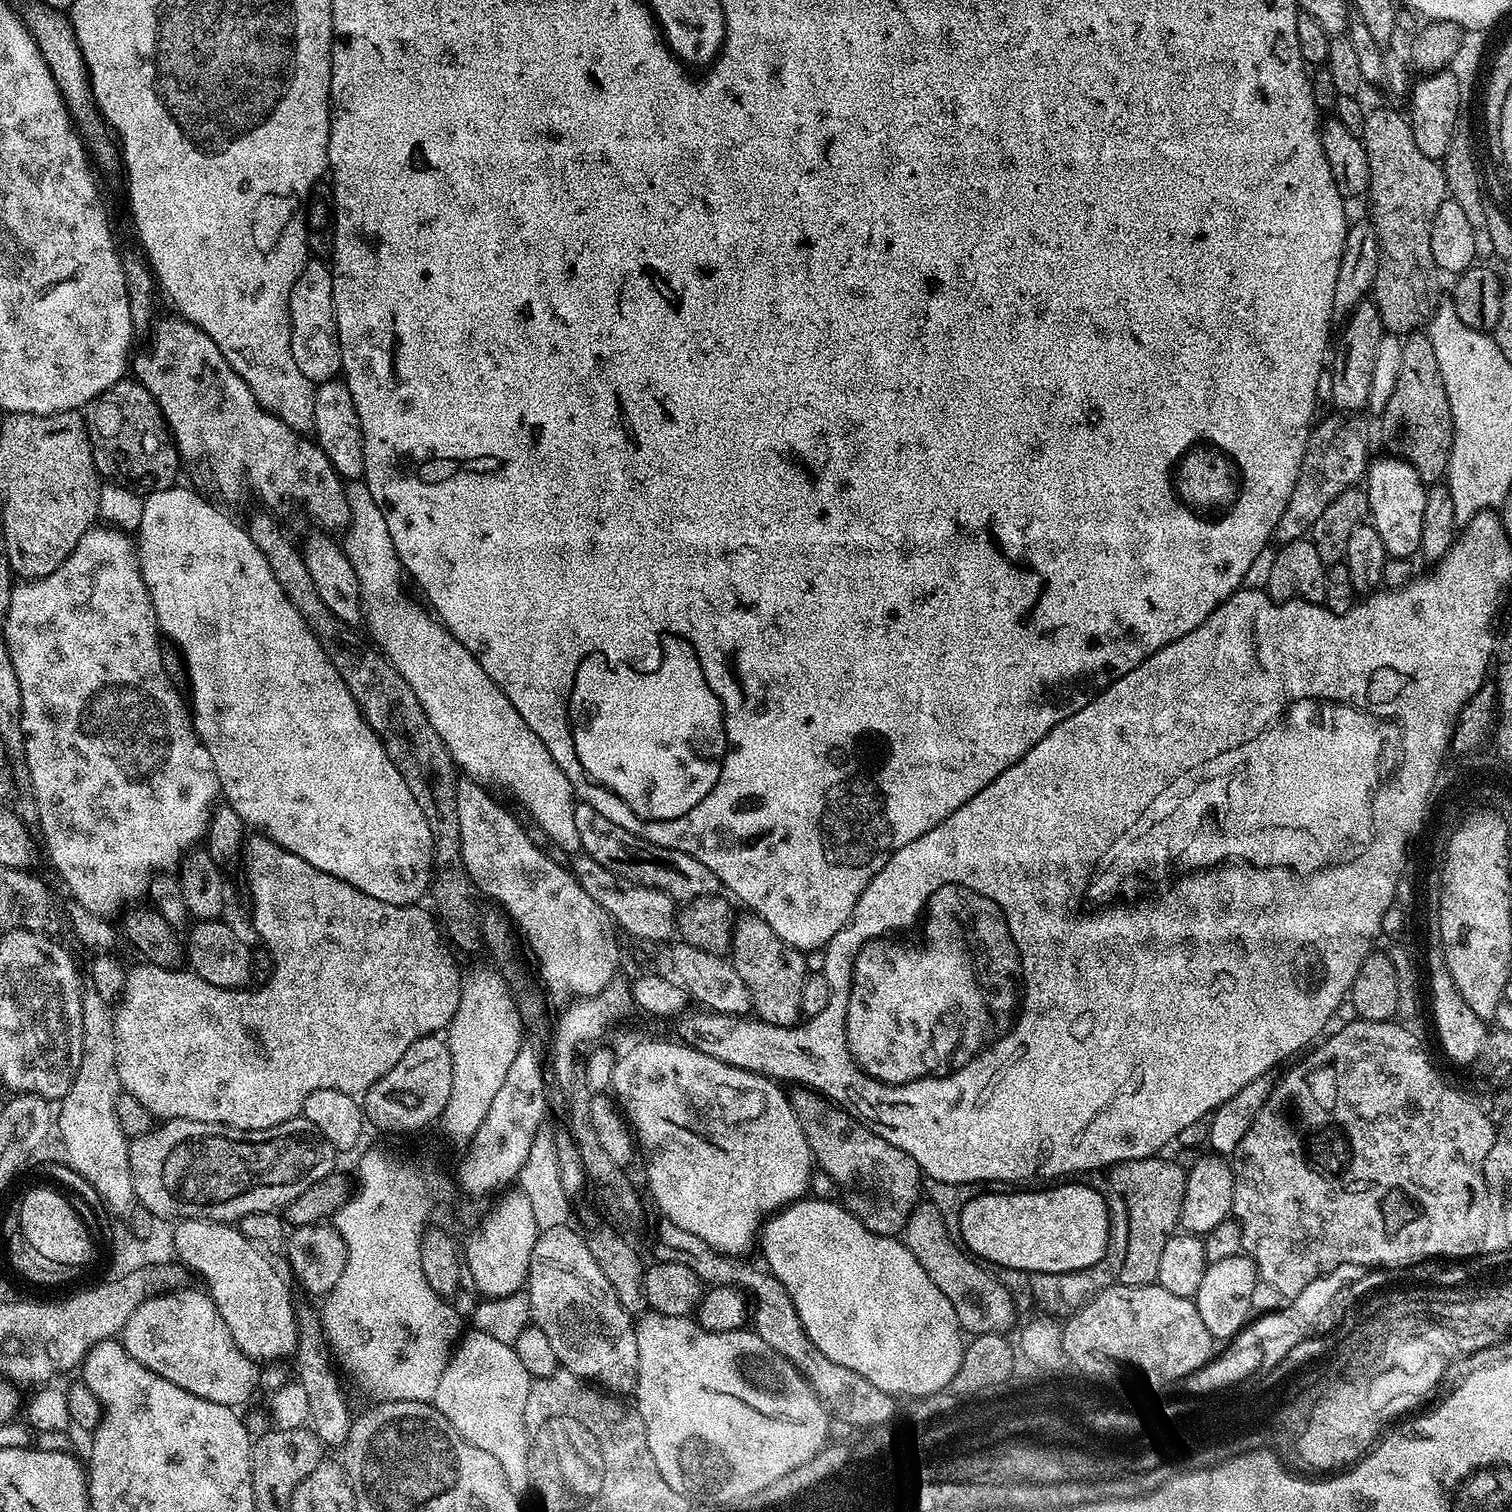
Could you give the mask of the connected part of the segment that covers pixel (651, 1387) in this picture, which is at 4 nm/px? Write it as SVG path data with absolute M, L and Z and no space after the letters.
M647 1311L634 1324L638 1338L638 1374L634 1407L640 1413L646 1426L646 1442L650 1442L650 1454L654 1454L654 1462L666 1478L670 1490L678 1490L678 1494L688 1492L685 1498L700 1496L700 1500L736 1500L736 1496L748 1496L748 1492L756 1492L756 1488L764 1488L768 1480L779 1480L798 1470L804 1463L810 1462L829 1443L828 1420L830 1413L824 1407L807 1377L791 1364L786 1357L770 1350L762 1338L754 1330L737 1330L734 1332L708 1332L700 1327L692 1316L663 1316L654 1311Z

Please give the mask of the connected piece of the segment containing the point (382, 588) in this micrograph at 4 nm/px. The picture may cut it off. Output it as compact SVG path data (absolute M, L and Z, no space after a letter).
M352 482L346 491L350 523L342 547L358 574L362 612L372 630L371 639L417 695L456 768L464 768L463 773L477 782L493 780L504 790L514 784L518 788L540 788L542 792L574 792L558 762L550 758L550 750L542 746L542 738L522 722L522 714L510 706L510 698L482 670L474 654L427 611L418 612L396 600L396 576L401 567L390 530L386 530L386 518L373 502L367 484Z

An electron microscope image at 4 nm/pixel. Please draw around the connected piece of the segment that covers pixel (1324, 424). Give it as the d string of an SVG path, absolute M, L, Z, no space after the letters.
M1336 415L1340 416L1328 416L1311 429L1298 482L1294 482L1294 494L1290 494L1290 502L1286 502L1286 510L1282 510L1282 518L1274 533L1277 541L1305 539L1311 533L1314 522L1318 522L1319 516L1326 511L1326 506L1330 506L1338 494L1359 485L1365 479L1364 436L1354 421L1344 417L1347 415Z

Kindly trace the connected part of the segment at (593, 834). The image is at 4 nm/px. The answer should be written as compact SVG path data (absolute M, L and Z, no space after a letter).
M577 803L574 826L578 830L578 842L583 855L602 862L602 866L614 870L614 874L623 876L626 880L662 890L677 902L714 896L721 891L720 879L714 874L714 870L710 870L710 866L702 866L702 862L698 862L698 858L690 854L682 854L673 848L663 848L649 840L643 840L641 836L630 834L630 830L622 830L618 822L610 822L610 818L598 814L594 806Z

